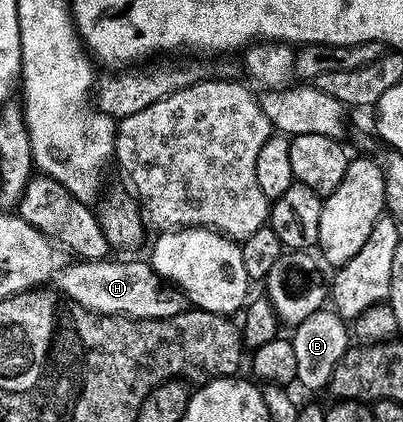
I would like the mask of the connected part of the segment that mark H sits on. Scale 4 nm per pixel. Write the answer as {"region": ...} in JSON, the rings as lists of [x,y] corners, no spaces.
{"region":[[[78,260],[66,264],[57,274],[55,285],[68,300],[87,307],[91,313],[106,313],[116,317],[163,319],[179,315],[187,307],[184,293],[161,280],[148,260],[145,261]]]}

